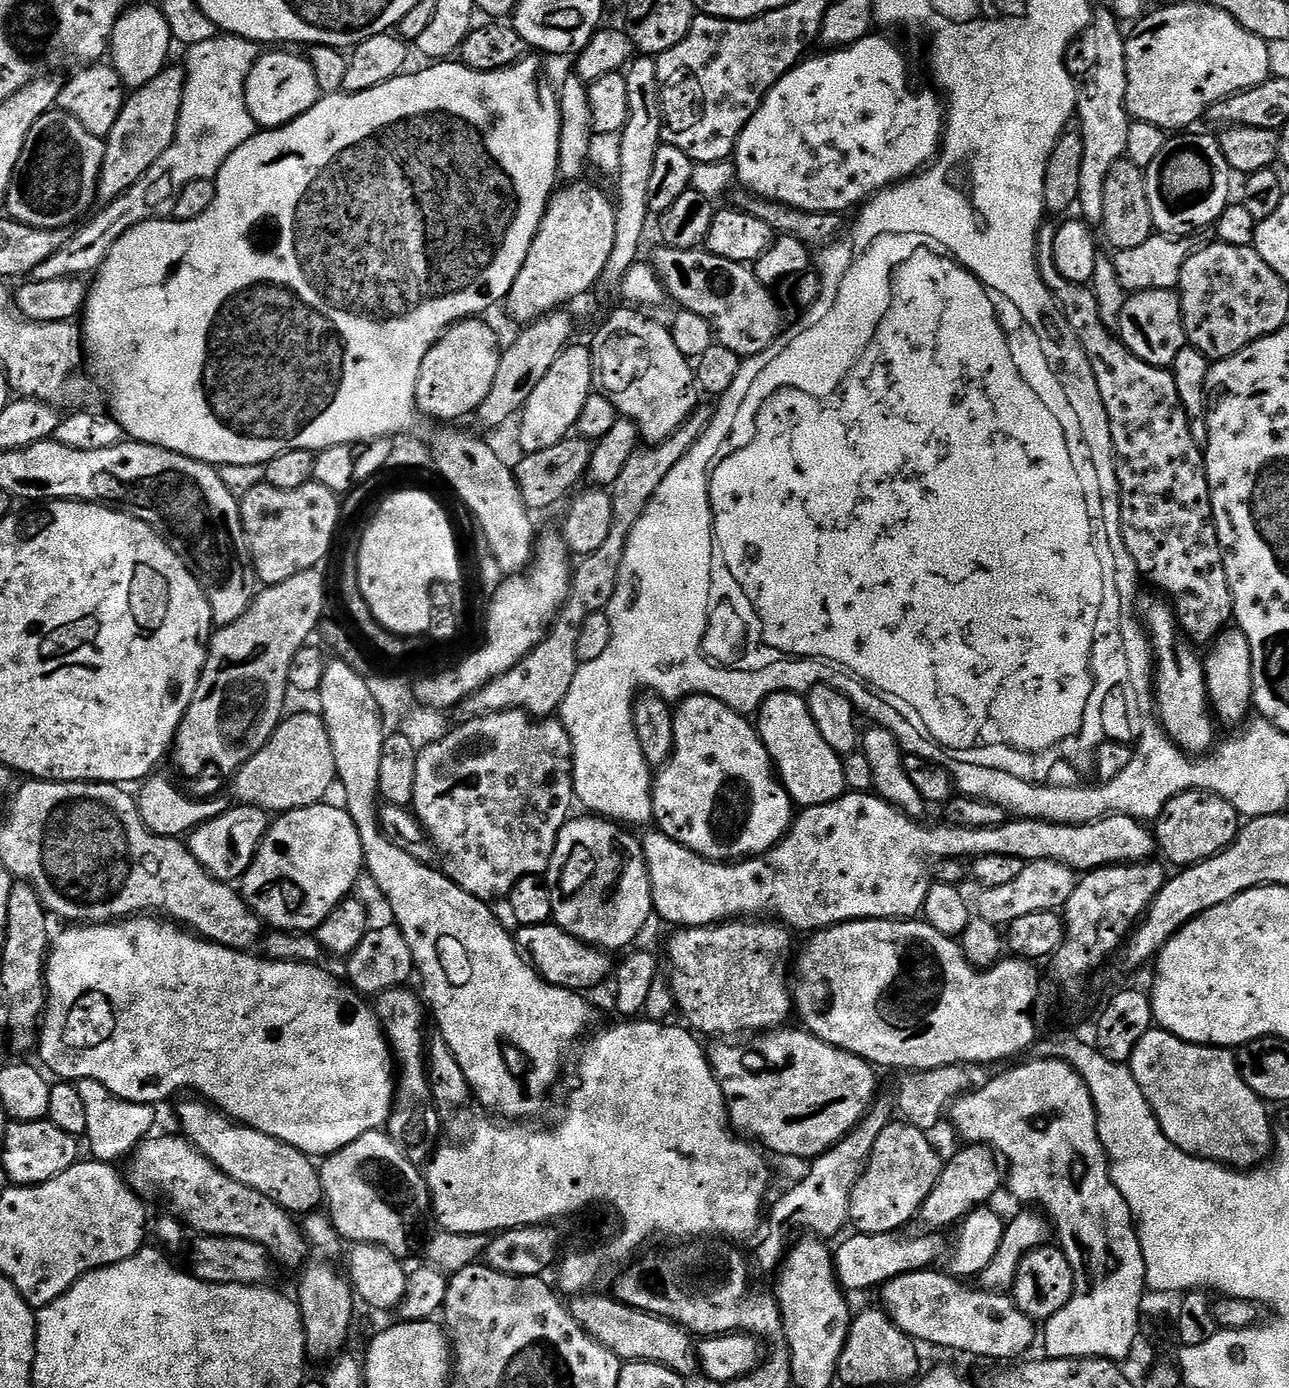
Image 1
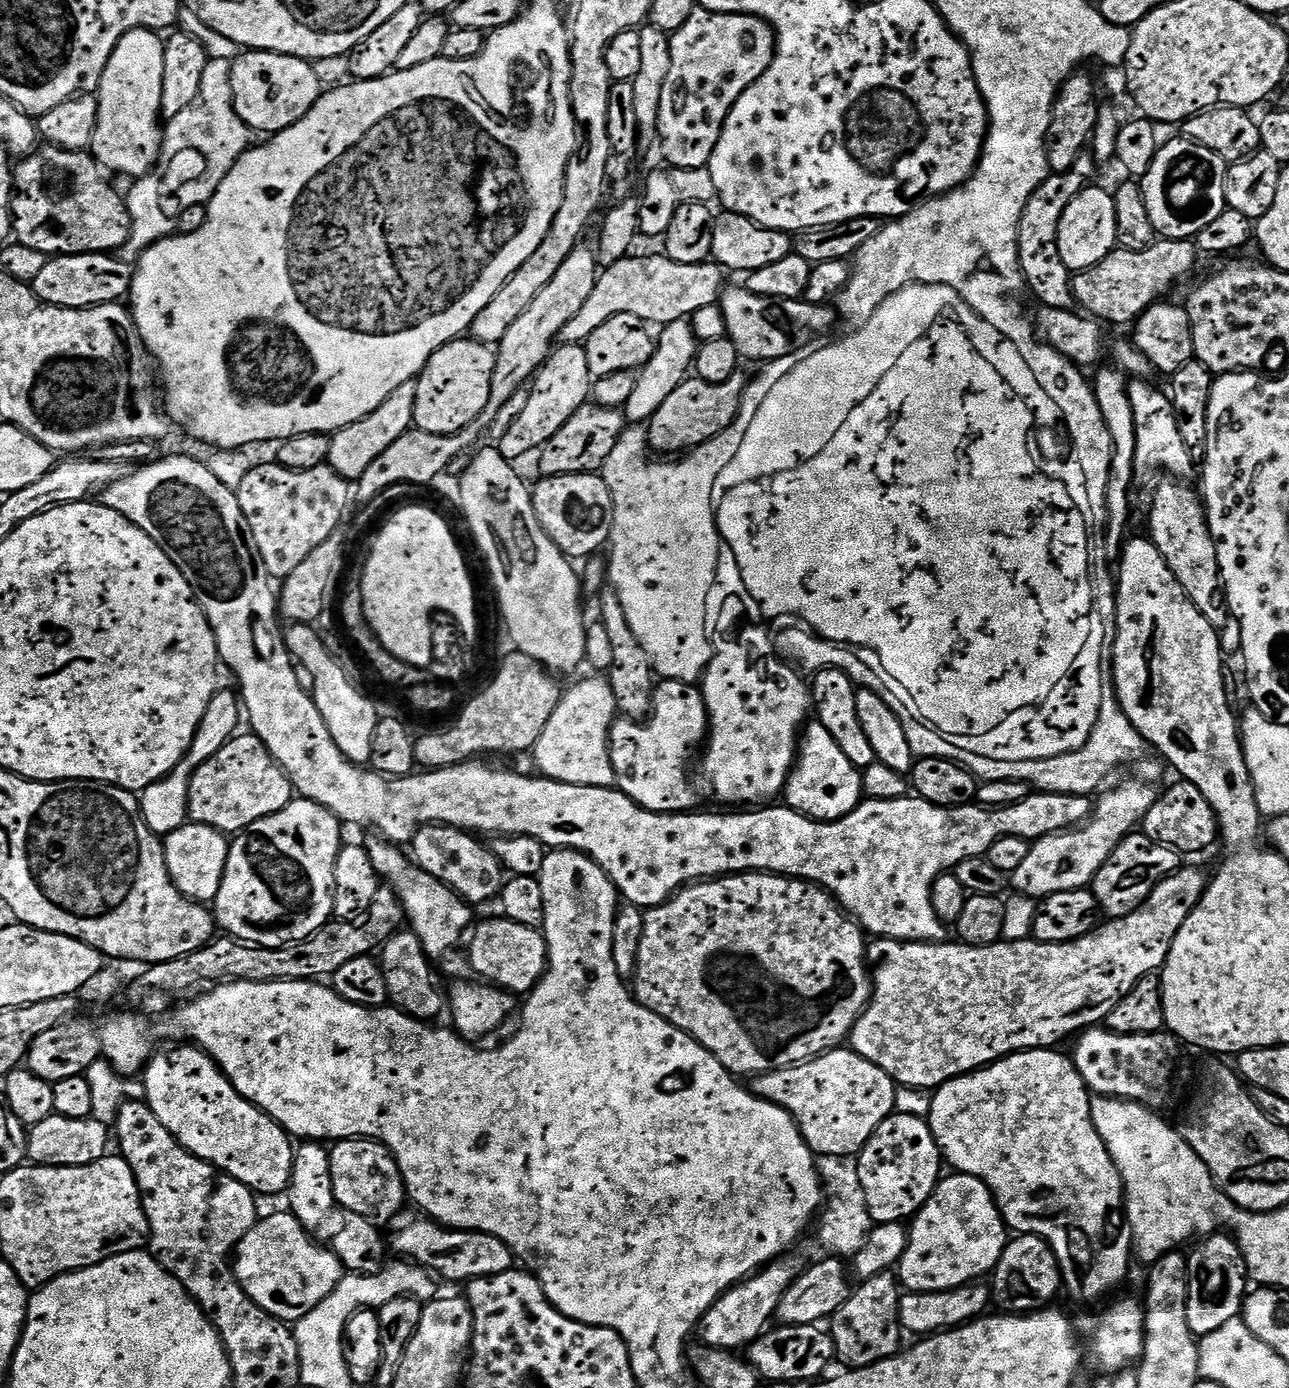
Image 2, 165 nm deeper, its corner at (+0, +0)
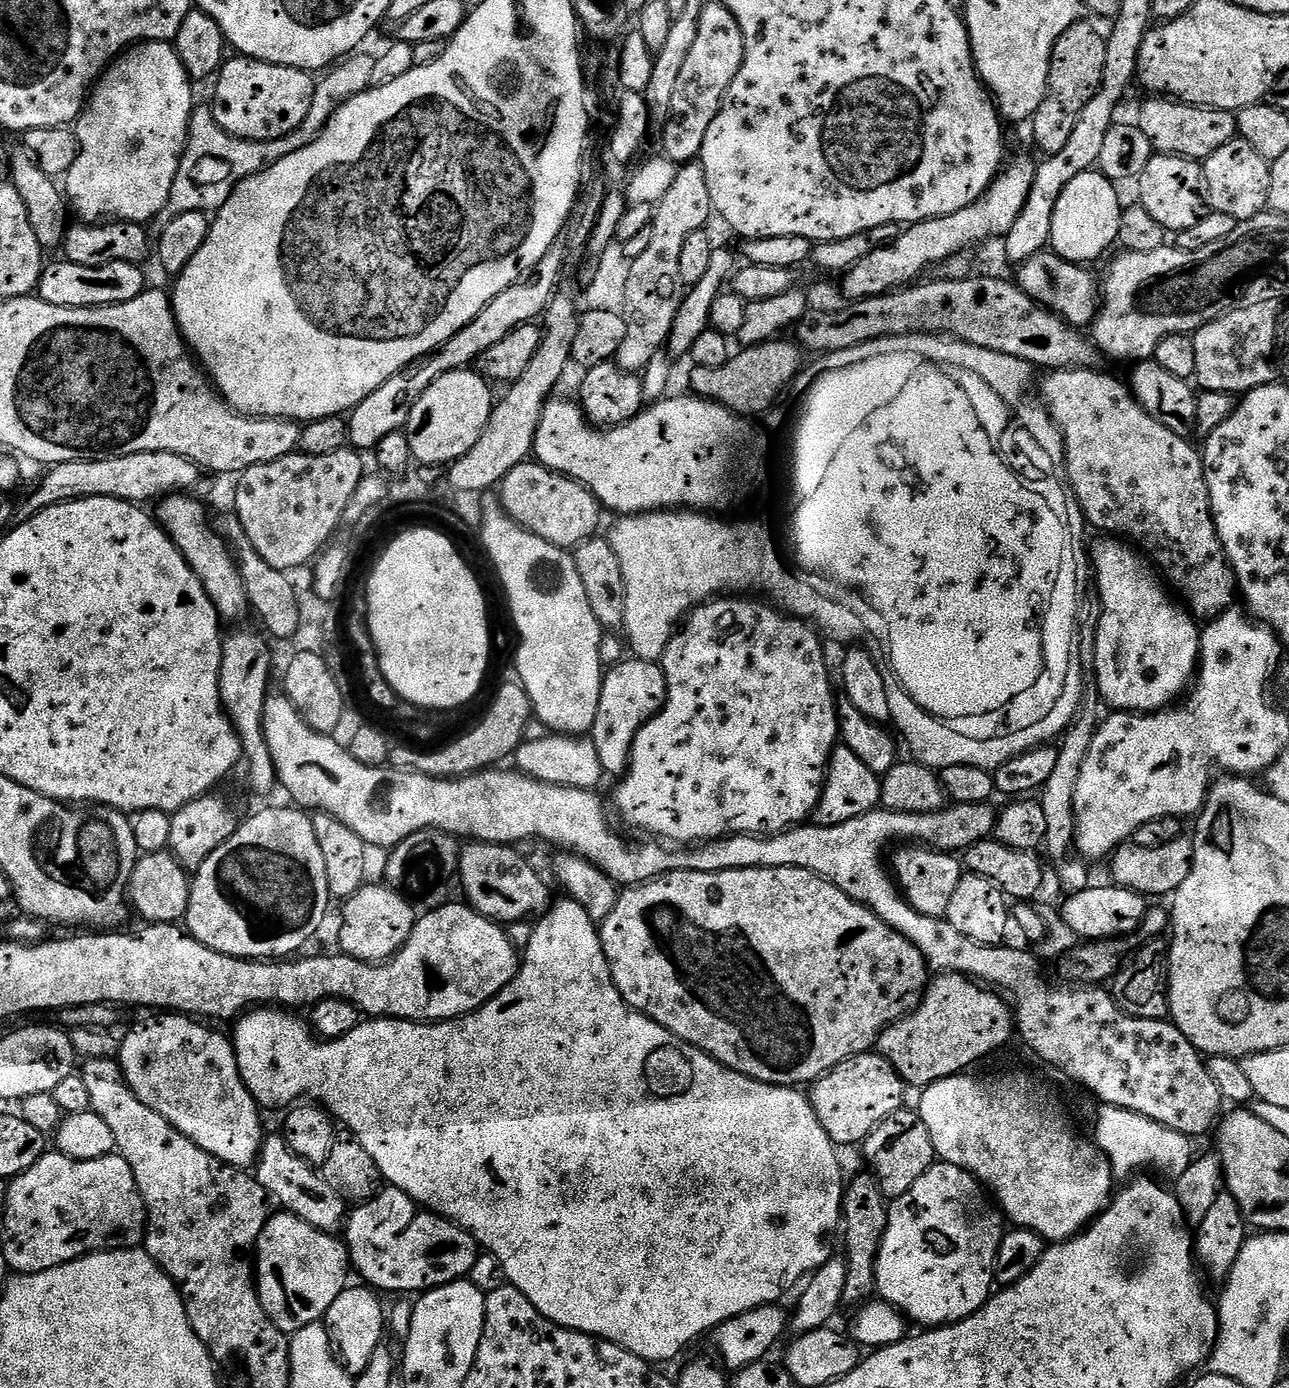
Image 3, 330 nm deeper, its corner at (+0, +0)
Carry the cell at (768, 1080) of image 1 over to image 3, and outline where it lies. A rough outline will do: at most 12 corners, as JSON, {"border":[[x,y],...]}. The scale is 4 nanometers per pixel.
{"border":[[870,1051],[815,1081],[833,1144],[859,1145],[903,1109],[905,1082]]}

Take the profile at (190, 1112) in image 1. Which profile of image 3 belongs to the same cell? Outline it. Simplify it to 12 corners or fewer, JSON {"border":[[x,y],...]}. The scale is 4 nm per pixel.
{"border":[[184,1014],[123,1033],[146,1106],[221,1164],[266,1129],[231,1039]]}

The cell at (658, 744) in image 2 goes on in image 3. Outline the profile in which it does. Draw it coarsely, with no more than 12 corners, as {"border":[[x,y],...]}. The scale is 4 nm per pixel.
{"border":[[657,661],[605,671],[590,739],[609,777],[667,696]]}

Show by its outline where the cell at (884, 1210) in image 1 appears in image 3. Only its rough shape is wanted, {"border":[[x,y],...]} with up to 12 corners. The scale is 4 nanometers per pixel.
{"border":[[919,1111],[863,1141],[885,1197],[906,1194],[937,1159]]}

